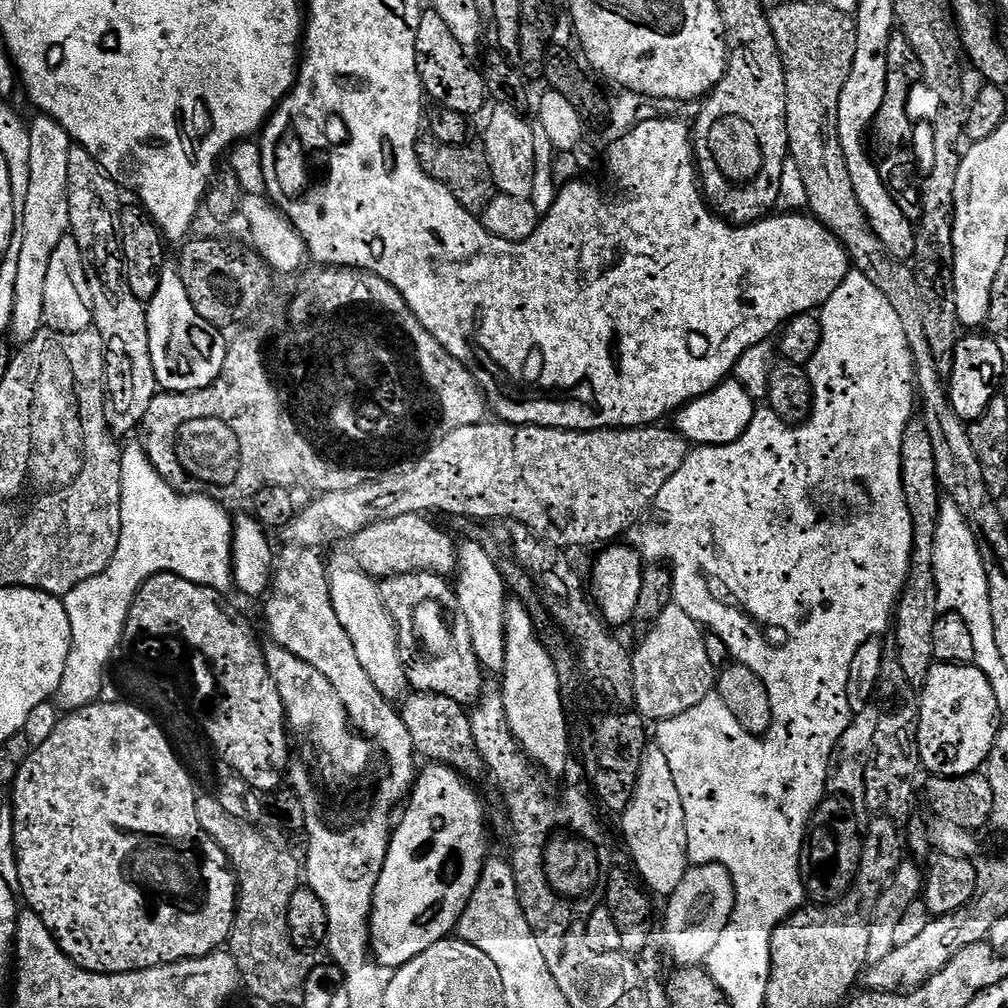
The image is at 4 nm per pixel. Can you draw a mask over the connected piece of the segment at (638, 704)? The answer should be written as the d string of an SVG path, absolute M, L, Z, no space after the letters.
M668 606L645 632L648 633L631 653L634 708L645 721L669 720L713 695L718 668L712 665L712 656L704 645L705 633L699 624L682 609Z

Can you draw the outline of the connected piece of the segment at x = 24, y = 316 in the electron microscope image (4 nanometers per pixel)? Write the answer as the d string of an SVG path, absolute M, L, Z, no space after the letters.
M37 113L33 122L29 123L30 133L30 162L26 171L26 192L20 208L20 233L16 248L16 272L15 300L13 316L10 324L10 336L23 346L32 341L43 329L45 310L46 275L49 269L50 258L58 248L59 242L69 233L69 160L73 141L66 134L62 125L44 113Z

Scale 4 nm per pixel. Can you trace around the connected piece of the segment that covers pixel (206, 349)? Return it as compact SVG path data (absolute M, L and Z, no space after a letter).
M162 281L158 282L158 294L152 301L147 301L150 358L153 360L154 374L157 385L166 392L193 392L210 386L222 374L222 366L226 362L229 341L224 340L225 333L211 324L190 302L190 294L184 296L183 288L164 288Z

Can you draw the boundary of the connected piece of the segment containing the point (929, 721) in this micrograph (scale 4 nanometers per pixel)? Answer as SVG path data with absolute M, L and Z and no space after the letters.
M933 663L919 689L920 716L915 721L918 760L936 778L969 776L987 761L996 740L996 698L987 676L972 664Z

